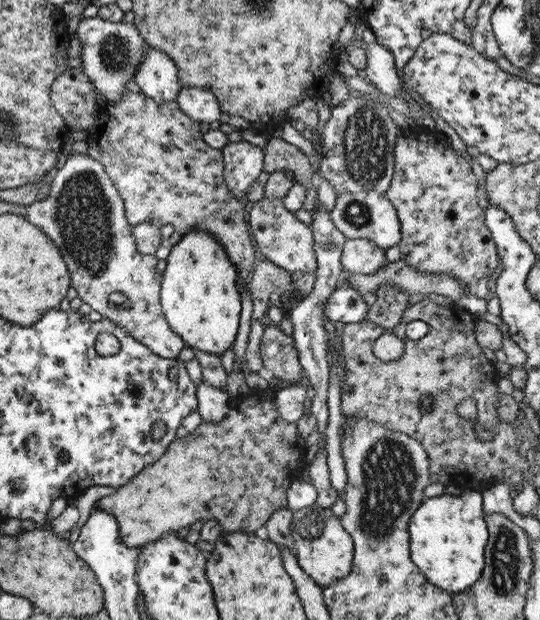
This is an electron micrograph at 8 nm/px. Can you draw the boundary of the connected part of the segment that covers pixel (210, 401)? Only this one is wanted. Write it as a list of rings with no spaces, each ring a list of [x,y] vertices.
[[[202,381],[195,387],[195,400],[197,401],[197,414],[205,422],[219,422],[225,418],[227,410],[233,401],[226,391],[221,388],[213,388],[207,382]]]

